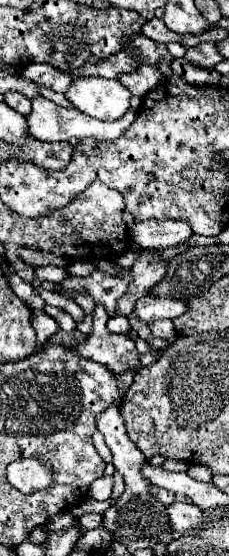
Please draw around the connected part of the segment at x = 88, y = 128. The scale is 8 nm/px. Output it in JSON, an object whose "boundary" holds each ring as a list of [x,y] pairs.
{"boundary":[[[34,97],[32,99],[32,113],[26,117],[28,121],[28,131],[32,137],[36,137],[38,141],[68,141],[72,137],[76,139],[86,139],[86,137],[94,137],[94,139],[104,139],[104,141],[114,141],[120,135],[124,135],[124,131],[130,127],[130,123],[136,119],[136,111],[128,109],[126,115],[122,115],[116,121],[100,121],[94,119],[90,115],[84,115],[72,107],[62,107],[56,105],[44,97]]]}

